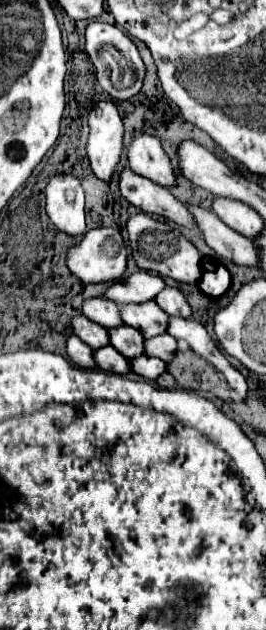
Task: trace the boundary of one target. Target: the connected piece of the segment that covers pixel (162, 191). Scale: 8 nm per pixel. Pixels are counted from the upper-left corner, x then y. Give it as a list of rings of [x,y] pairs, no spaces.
[[[125,170],[121,174],[121,194],[139,210],[155,216],[163,216],[173,220],[175,224],[183,228],[197,226],[195,216],[187,208],[185,202],[177,200],[167,188],[131,172]]]

